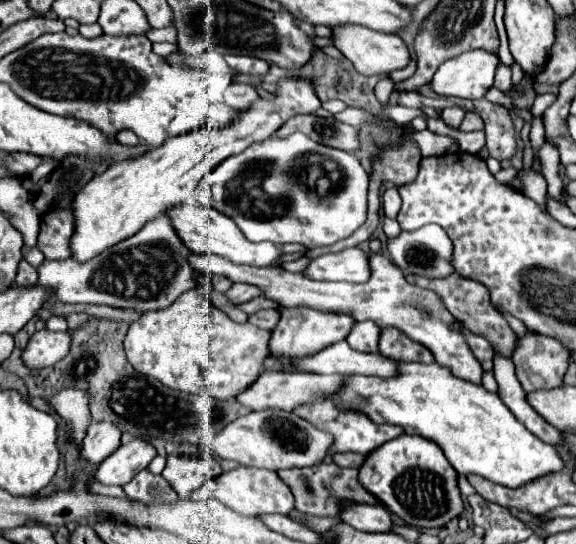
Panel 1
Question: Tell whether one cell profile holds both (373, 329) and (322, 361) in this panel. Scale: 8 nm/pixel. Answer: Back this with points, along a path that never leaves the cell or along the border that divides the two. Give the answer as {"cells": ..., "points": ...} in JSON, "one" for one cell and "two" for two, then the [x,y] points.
{"cells":"two","points":[[345,340],[349,343],[349,346],[353,348],[353,350],[359,352],[377,353],[379,351]]}

